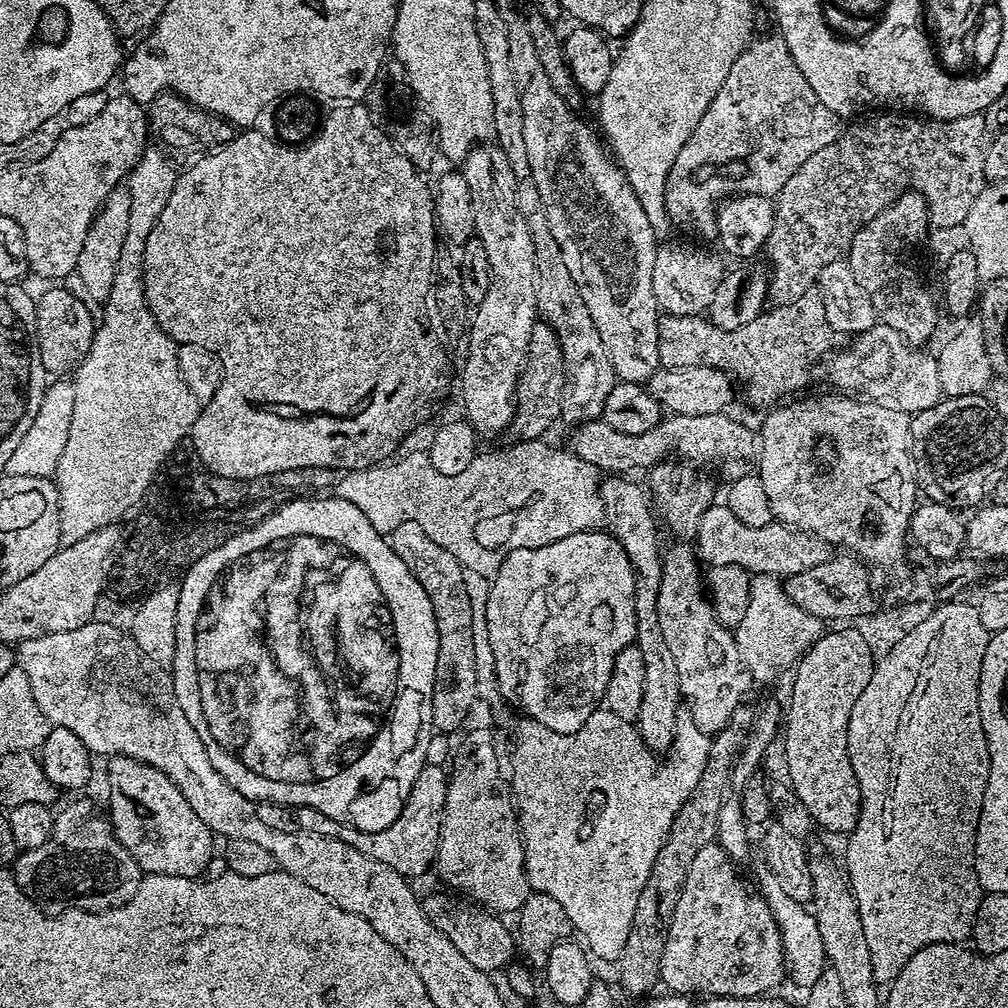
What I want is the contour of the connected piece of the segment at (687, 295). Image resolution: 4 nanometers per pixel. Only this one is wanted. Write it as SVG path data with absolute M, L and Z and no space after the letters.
M661 243L654 258L654 298L667 315L694 316L707 309L725 275L724 264L714 253L703 252L692 244Z

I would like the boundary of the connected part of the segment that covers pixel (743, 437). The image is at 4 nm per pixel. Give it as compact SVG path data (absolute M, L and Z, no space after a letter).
M723 411L718 414L702 414L701 416L673 416L661 419L654 430L646 430L646 434L621 434L614 430L603 418L589 420L587 424L581 424L575 429L572 436L571 451L578 458L590 462L595 468L599 468L604 474L632 474L639 468L655 469L659 460L667 456L681 456L689 460L689 465L713 464L720 468L729 481L734 481L740 476L750 472L748 463L753 463L758 452L758 440L744 424L731 420Z

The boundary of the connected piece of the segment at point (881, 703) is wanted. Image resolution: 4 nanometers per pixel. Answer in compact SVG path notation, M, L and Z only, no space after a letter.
M960 602L941 603L927 613L929 618L934 618L935 614L944 622L944 654L950 656L950 680L956 682L956 686L952 686L956 700L952 704L954 708L950 708L950 720L934 720L934 734L926 734L926 750L894 750L898 758L900 754L904 758L902 768L890 762L892 750L886 750L892 740L890 730L912 688L912 670L908 674L906 670L890 670L892 666L888 662L883 664L878 660L870 674L870 682L866 682L866 690L862 690L858 702L854 702L854 710L850 710L848 758L860 787L860 817L847 837L848 849L842 860L862 918L863 934L866 946L870 947L871 966L878 984L895 980L906 962L928 945L967 941L982 899L974 870L974 842L990 770L988 743L980 717L980 671L990 634L986 626L982 626L980 610L975 603L956 603Z

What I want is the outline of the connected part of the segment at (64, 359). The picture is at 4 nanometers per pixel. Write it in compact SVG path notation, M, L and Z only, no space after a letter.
M50 286L38 296L35 310L34 343L37 361L50 376L64 376L79 367L93 342L96 320L94 314L74 294L62 286Z

